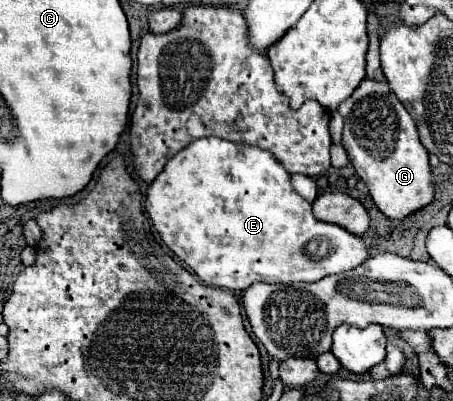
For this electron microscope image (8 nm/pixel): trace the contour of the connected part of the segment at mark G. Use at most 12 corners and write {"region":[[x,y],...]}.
{"region":[[386,80],[338,106],[342,146],[374,204],[432,202],[428,152]]}

